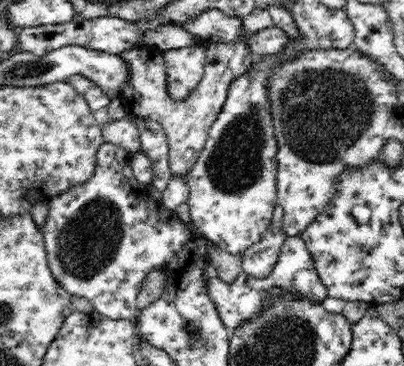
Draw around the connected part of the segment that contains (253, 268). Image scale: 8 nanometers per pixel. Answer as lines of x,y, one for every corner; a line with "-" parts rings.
276,206
273,211
273,218
269,223
266,233
262,239
254,245
248,247
241,254
243,260
243,272
254,278
264,278
270,275
274,270
280,247
284,244
287,236
281,230
281,219
283,216
283,207

